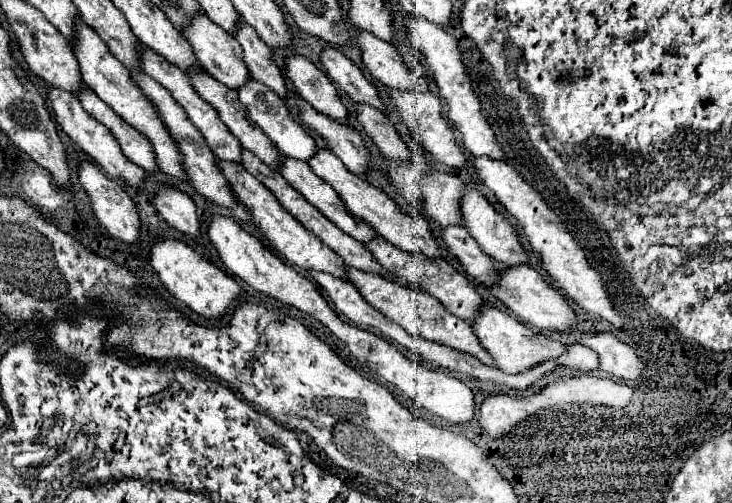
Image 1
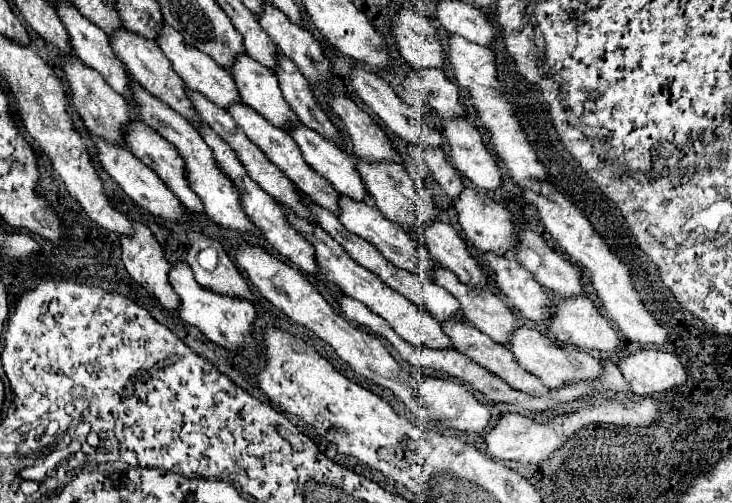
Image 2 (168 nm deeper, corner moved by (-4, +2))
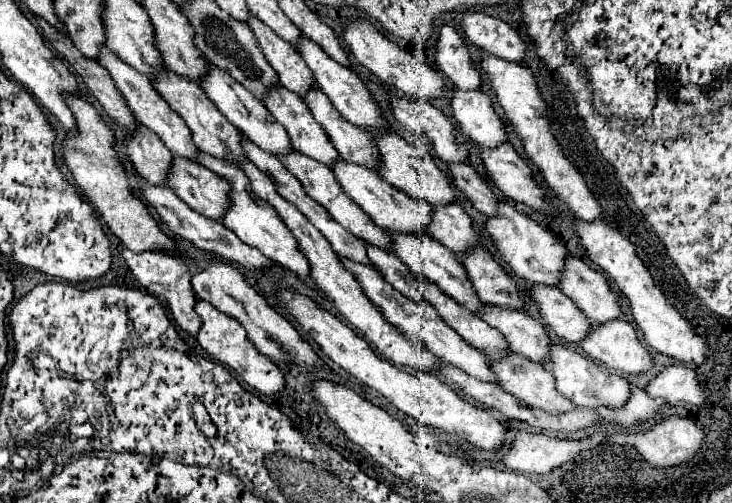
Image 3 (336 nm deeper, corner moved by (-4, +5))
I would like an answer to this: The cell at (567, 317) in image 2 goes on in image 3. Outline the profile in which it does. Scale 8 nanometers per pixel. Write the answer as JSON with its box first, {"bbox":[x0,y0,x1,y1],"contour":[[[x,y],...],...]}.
{"bbox":[578,319,652,373],"contour":[[[622,319],[590,325],[590,333],[578,347],[592,359],[622,373],[642,373],[652,367],[652,359],[642,347],[636,329]]]}

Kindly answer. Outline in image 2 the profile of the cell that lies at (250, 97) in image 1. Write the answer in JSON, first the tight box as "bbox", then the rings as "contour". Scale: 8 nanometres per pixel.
{"bbox":[288,124,368,200],"contour":[[[298,124],[288,134],[300,146],[304,160],[320,176],[332,182],[340,194],[350,196],[352,200],[364,200],[368,196],[368,190],[360,178],[360,172],[356,172],[356,164],[348,156],[348,152],[330,144],[328,140],[318,136],[314,130],[306,128],[304,124]]]}

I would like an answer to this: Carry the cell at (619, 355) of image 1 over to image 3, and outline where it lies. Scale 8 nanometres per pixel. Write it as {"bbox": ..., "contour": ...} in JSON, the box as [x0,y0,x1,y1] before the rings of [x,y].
{"bbox":[644,363,706,411],"contour":[[[670,363],[646,383],[644,391],[654,399],[660,397],[672,405],[686,407],[688,411],[698,411],[706,399],[694,369],[684,363]]]}

